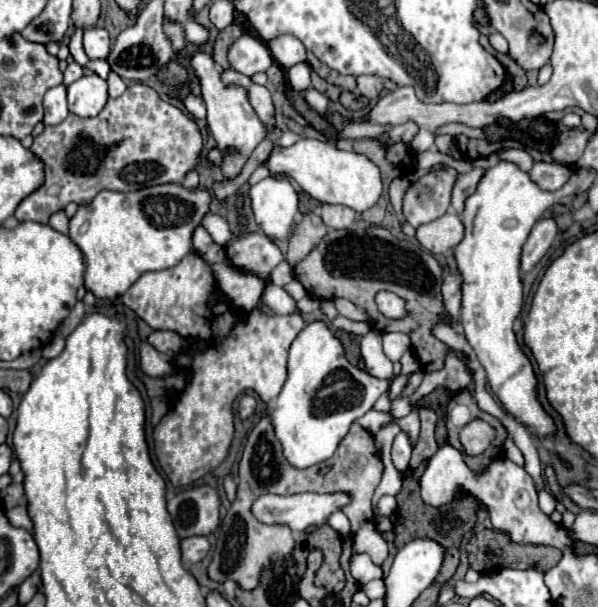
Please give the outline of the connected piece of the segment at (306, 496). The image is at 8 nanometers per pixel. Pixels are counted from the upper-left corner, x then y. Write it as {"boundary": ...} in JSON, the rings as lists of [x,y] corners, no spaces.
{"boundary":[[[301,493],[301,495],[261,495],[253,501],[253,515],[267,525],[287,525],[293,533],[303,531],[307,525],[325,523],[325,519],[349,503],[347,493]]]}

